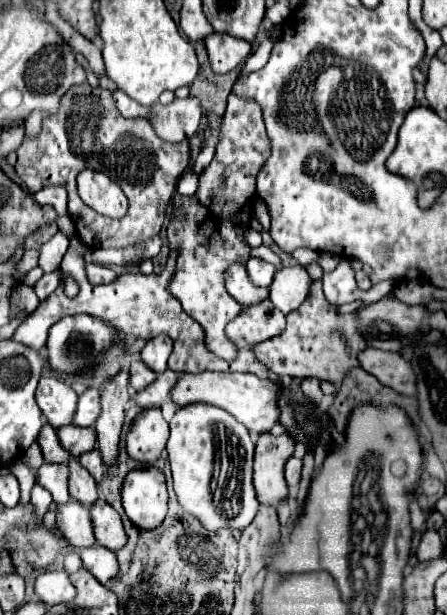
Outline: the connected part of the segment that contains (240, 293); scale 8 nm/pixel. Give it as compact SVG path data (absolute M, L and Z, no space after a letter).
M231 265L225 273L225 287L229 291L229 295L243 307L249 305L257 305L261 301L265 301L269 297L269 291L263 287L255 287L249 277L247 277L247 269L243 265Z

